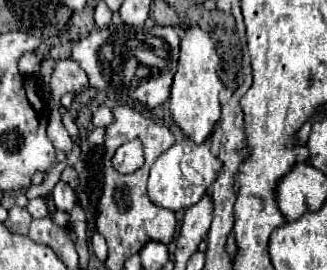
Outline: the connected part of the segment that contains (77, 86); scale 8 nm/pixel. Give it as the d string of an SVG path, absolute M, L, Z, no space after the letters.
M62 59L54 73L52 73L52 79L50 79L50 91L52 91L52 97L54 101L58 103L60 97L68 91L86 91L88 89L88 77L86 73L78 67L78 63L74 59Z

